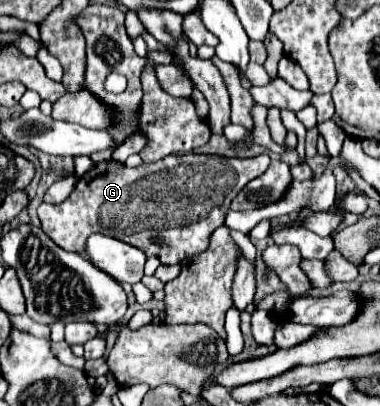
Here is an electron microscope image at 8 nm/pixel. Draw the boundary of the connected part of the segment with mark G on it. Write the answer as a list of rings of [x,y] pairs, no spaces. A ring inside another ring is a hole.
[[[168,155],[156,163],[142,163],[138,167],[126,167],[118,161],[106,161],[94,165],[86,175],[82,175],[74,191],[58,205],[42,203],[38,207],[38,217],[42,221],[42,231],[62,249],[84,253],[86,239],[94,233],[116,237],[128,245],[142,249],[148,257],[158,257],[164,265],[176,265],[190,255],[198,255],[208,247],[210,235],[222,225],[232,199],[240,189],[262,175],[270,165],[268,155],[258,155],[254,159],[226,159],[218,155]]]

